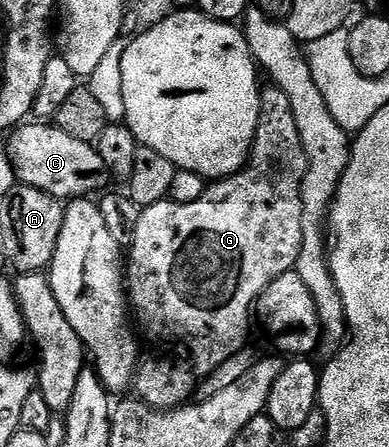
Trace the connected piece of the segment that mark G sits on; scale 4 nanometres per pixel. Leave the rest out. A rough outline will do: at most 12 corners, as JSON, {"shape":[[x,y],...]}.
{"shape":[[262,90],[247,164],[140,212],[130,308],[167,360],[133,382],[187,405],[298,266],[307,156]]}

